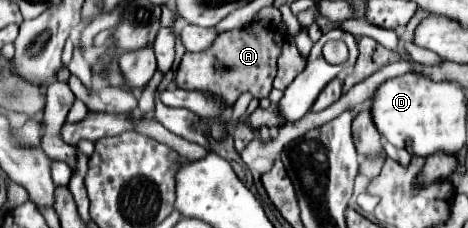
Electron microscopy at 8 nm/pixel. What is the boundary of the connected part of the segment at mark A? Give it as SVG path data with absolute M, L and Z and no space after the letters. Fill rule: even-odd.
M247 26L241 30L223 32L207 50L183 54L175 84L185 90L199 88L211 94L229 96L229 104L233 104L245 90L253 92L255 98L265 98L273 88L271 84L277 70L277 54L281 54L281 42L283 38L275 32L275 28Z

